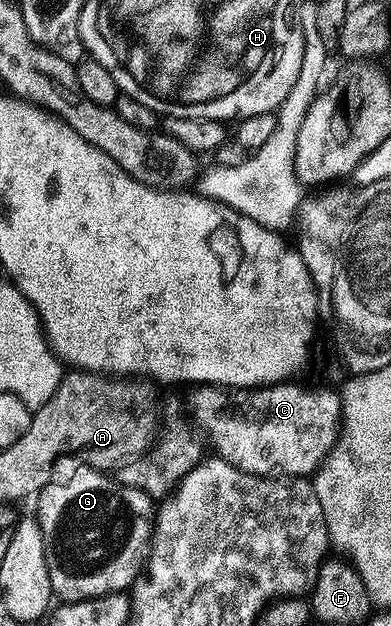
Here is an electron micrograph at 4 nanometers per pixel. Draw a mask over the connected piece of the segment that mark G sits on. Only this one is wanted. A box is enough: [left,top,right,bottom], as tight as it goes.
[34,469,154,603]

